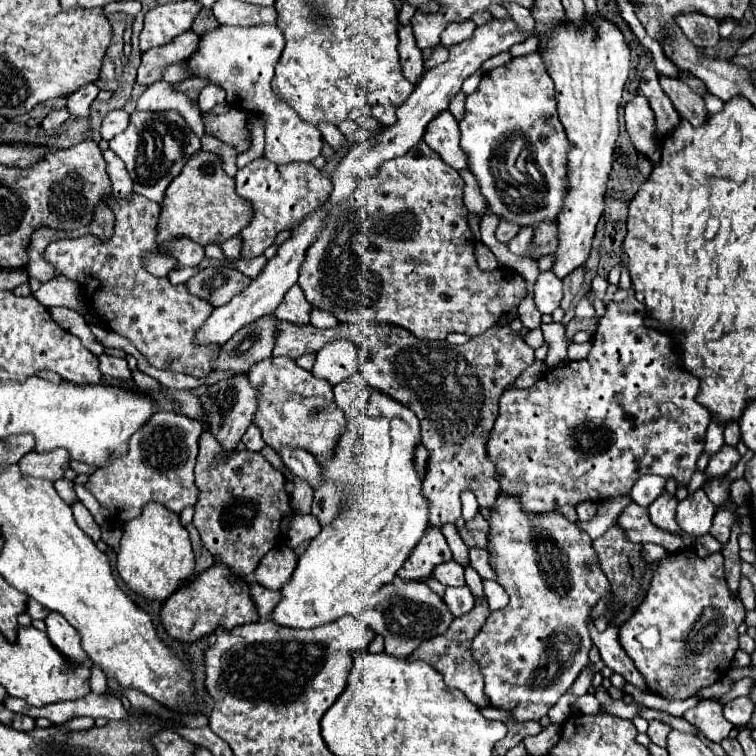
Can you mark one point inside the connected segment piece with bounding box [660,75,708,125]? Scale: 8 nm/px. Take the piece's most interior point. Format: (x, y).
(690, 106)

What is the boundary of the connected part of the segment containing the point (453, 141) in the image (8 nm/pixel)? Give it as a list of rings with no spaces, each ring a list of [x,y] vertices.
[[[442,111],[436,119],[432,119],[432,123],[428,123],[424,141],[456,171],[468,169],[468,157],[464,157],[464,151],[460,149],[458,121],[450,111]]]

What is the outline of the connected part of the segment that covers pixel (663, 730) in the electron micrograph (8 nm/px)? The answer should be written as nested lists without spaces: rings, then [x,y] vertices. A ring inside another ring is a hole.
[[[650,721],[650,727],[648,727],[646,735],[650,737],[650,741],[652,741],[654,745],[664,747],[664,745],[666,745],[666,737],[668,737],[670,731],[672,731],[672,729],[670,729],[668,725],[664,725],[664,723],[660,723],[660,721]]]

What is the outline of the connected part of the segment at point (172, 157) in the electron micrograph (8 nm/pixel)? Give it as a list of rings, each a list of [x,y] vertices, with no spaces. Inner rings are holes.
[[[134,111],[130,115],[128,129],[110,139],[110,149],[124,161],[126,171],[134,181],[134,191],[154,203],[162,203],[170,181],[182,171],[186,161],[200,151],[200,137],[192,133],[188,123],[176,111]]]

